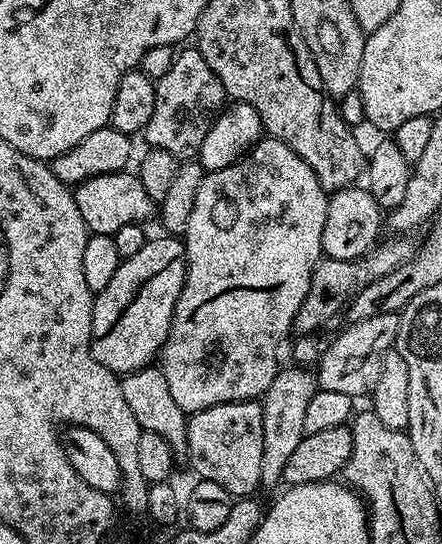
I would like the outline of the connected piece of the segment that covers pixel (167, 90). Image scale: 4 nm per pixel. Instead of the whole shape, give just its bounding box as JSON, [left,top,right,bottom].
[144,47,228,159]

